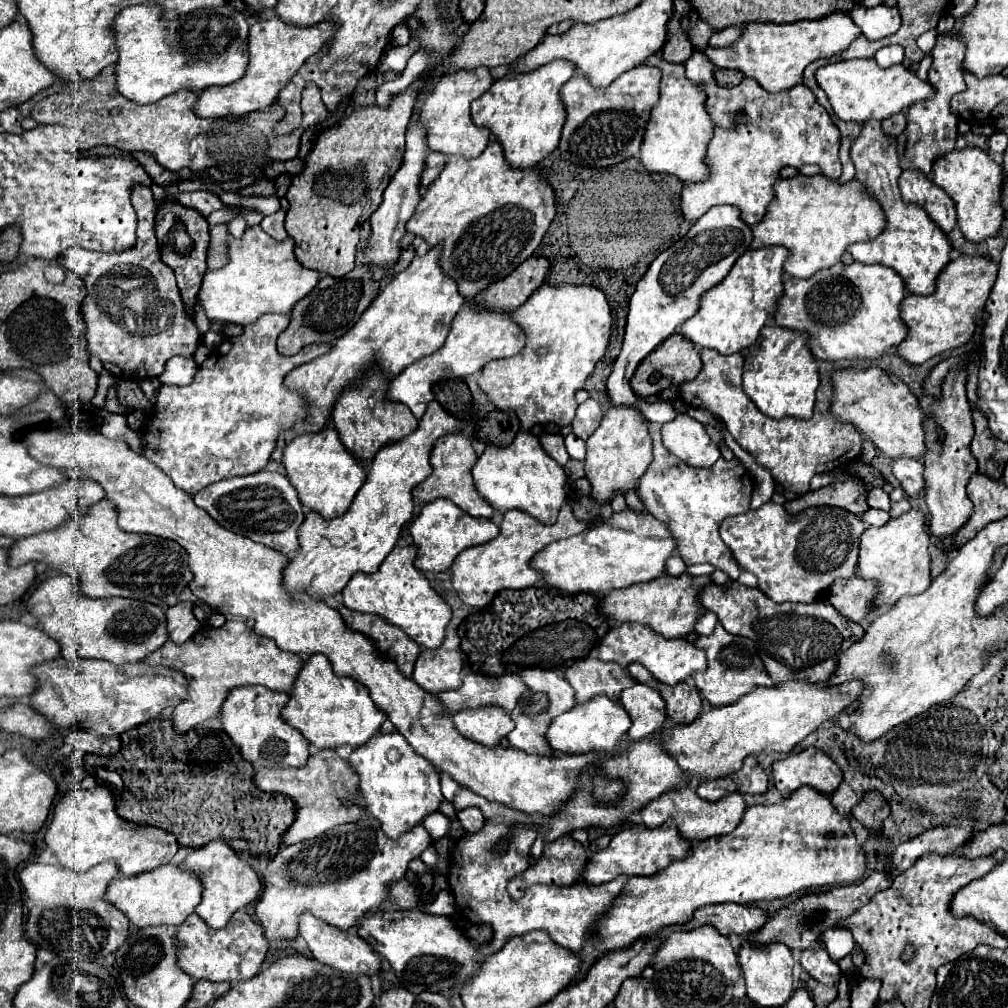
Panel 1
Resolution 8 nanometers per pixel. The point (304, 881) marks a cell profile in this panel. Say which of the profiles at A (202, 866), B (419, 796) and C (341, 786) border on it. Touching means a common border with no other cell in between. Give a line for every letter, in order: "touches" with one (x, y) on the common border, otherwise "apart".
A: touches (261, 887)
B: touches (383, 829)
C: touches (322, 832)

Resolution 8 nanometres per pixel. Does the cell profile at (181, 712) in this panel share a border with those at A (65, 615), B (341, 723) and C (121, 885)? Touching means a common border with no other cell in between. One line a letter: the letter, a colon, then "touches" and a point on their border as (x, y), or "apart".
A: touches (155, 650)
B: touches (295, 677)
C: apart

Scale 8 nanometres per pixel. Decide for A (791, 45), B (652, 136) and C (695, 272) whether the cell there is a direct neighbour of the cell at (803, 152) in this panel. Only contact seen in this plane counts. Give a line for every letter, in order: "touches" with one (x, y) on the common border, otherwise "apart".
A: touches (767, 91)
B: touches (711, 122)
C: touches (723, 205)

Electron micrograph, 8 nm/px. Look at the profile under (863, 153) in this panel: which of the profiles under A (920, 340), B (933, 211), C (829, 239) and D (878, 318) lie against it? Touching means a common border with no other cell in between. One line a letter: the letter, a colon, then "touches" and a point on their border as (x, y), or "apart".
A: touches (935, 284)
B: touches (919, 206)
C: touches (879, 206)
D: touches (889, 268)

